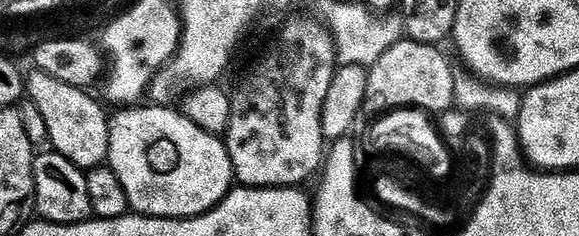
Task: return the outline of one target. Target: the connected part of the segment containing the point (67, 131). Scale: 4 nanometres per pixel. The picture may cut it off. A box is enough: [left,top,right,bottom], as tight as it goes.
[25,69,110,172]

